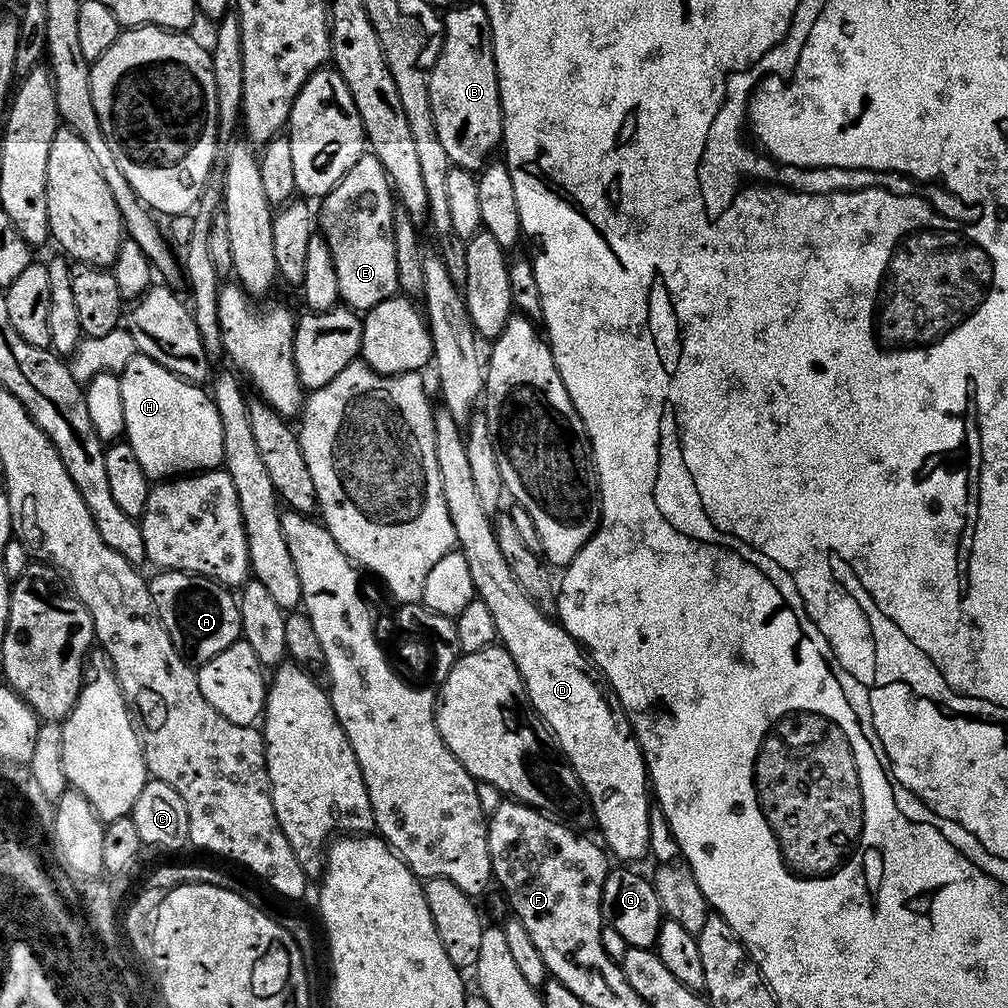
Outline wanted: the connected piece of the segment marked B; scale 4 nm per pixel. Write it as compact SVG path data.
M483 3L464 4L453 6L443 13L444 16L444 41L440 44L440 57L436 60L436 65L433 66L432 72L427 73L428 77L428 93L430 94L430 110L434 114L434 130L438 130L438 142L442 142L446 154L450 158L453 166L465 168L467 172L479 173L480 169L485 164L489 163L492 151L501 147L504 139L504 111L500 105L500 83L498 82L498 74L496 73L496 63L494 62L494 50L492 49L492 27L490 26L490 18L486 14Z

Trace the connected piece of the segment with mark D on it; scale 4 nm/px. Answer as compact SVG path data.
M440 406L433 411L434 446L438 458L438 474L442 478L442 494L446 498L446 510L450 514L450 522L454 526L458 550L470 565L470 576L474 578L476 596L490 610L494 617L494 626L499 643L514 658L514 666L518 666L518 674L522 678L524 688L528 692L528 700L536 707L536 712L548 726L548 731L556 735L556 743L560 745L565 760L578 774L582 786L592 803L592 814L595 827L600 827L599 839L603 847L620 862L636 862L649 855L650 818L650 781L648 768L644 764L644 755L640 743L632 735L632 724L624 709L620 707L615 696L611 695L599 671L576 639L566 631L563 624L557 622L549 613L543 612L530 597L518 586L510 566L506 566L506 558L502 558L502 550L498 550L498 538L493 517L482 510L482 501L478 498L478 489L474 486L474 474L470 471L470 461L466 459L466 446L462 426L454 422L450 410Z

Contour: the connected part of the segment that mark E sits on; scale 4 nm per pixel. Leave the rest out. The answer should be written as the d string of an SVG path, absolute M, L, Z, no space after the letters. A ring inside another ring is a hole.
M371 154L360 156L321 204L324 205L318 208L318 228L334 258L341 301L353 310L367 310L397 295L392 233L394 193L382 162Z

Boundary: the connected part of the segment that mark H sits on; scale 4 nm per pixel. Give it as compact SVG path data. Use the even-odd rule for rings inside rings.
M137 354L124 371L119 373L122 386L122 410L124 411L124 436L126 443L138 454L142 470L149 481L163 482L181 474L195 474L205 470L216 470L223 465L222 422L211 395L201 385L191 384L158 366L150 358Z

